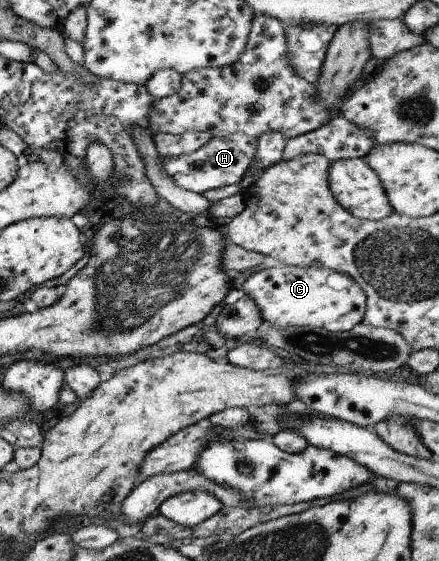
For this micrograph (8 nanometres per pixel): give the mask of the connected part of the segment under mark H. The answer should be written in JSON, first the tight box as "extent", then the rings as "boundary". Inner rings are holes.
{"extent":[162,132,258,194],"boundary":[[[235,132],[223,137],[213,137],[207,145],[200,147],[197,151],[164,159],[162,164],[175,184],[196,194],[202,194],[215,188],[239,184],[254,161],[257,146],[258,139],[253,139],[253,137],[241,132]]]}

